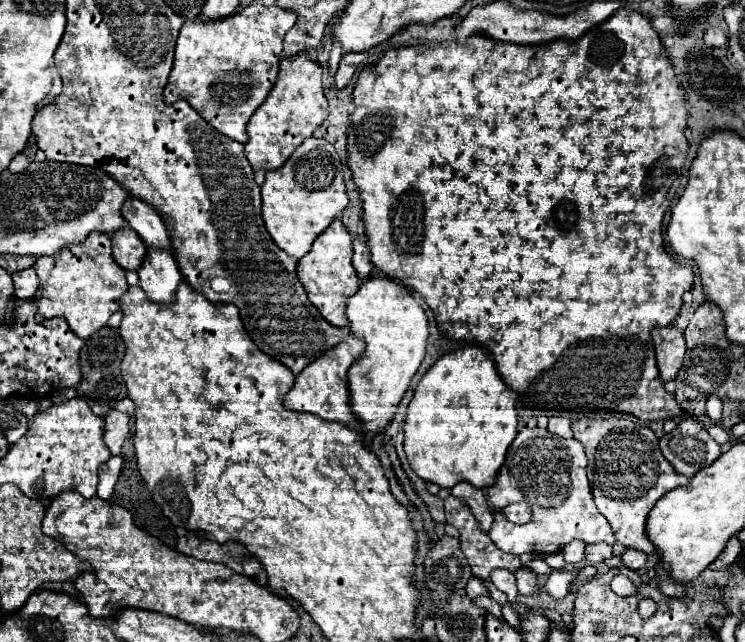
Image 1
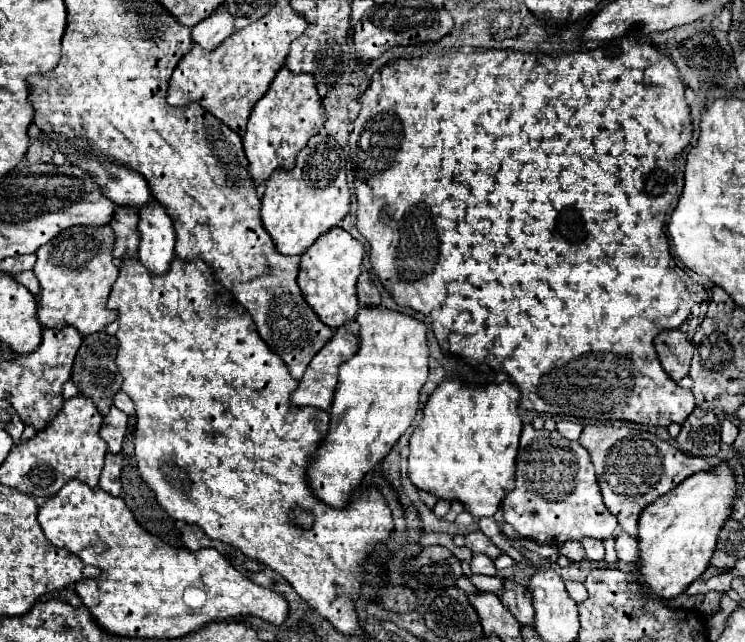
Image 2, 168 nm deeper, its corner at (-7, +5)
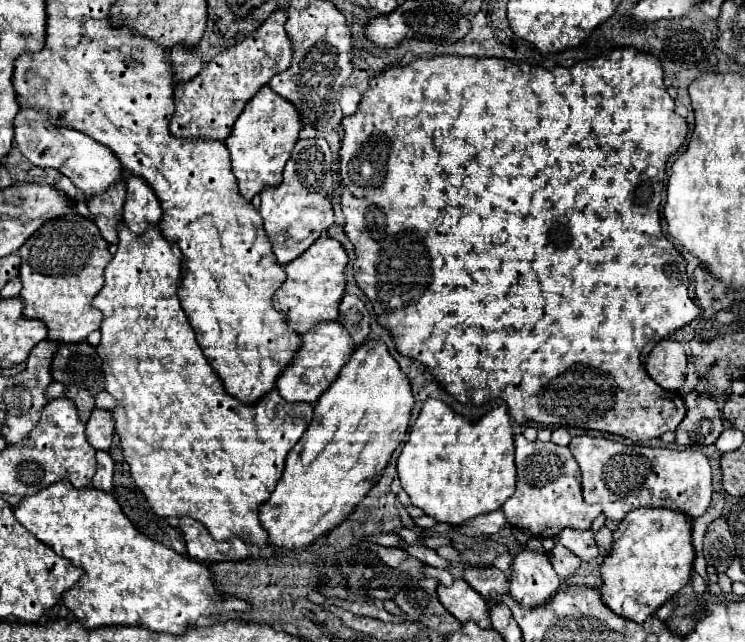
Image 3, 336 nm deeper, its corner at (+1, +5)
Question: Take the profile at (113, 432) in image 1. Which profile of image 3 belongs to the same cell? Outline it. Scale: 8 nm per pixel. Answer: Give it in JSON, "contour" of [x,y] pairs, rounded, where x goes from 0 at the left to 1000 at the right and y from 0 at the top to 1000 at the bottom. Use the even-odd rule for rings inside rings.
{"contour":[[[126,636],[115,660],[115,682],[129,701],[145,701],[153,676],[153,645],[148,639]]]}

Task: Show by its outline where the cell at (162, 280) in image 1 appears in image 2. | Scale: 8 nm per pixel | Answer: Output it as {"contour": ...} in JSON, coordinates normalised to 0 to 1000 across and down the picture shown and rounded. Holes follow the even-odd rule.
{"contour":[[[201,312],[196,321],[191,321],[185,336],[185,402],[204,427],[220,427],[228,417],[228,405],[234,402],[236,361],[231,340],[212,312]]]}

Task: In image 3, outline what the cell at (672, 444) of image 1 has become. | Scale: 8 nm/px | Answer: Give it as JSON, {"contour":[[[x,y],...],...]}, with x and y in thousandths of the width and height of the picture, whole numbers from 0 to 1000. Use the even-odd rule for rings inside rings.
{"contour":[[[932,607],[918,617],[921,648],[913,657],[907,676],[910,695],[950,695],[958,692],[972,670],[964,632],[956,620],[937,617]]]}

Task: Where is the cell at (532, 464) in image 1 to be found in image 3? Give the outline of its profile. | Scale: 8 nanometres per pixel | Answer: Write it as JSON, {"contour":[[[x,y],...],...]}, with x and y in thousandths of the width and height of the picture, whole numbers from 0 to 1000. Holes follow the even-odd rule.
{"contour":[[[701,676],[690,682],[693,695],[693,766],[674,788],[679,810],[687,822],[706,826],[722,838],[746,838],[757,822],[792,826],[800,804],[808,801],[803,788],[784,782],[779,766],[779,735],[770,710],[762,698],[746,695],[744,688],[706,685]]]}

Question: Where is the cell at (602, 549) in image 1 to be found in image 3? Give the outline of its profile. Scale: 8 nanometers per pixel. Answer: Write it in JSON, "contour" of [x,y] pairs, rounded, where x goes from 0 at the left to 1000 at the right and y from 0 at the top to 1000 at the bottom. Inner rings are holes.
{"contour":[[[760,822],[760,826],[754,826],[754,832],[746,835],[746,844],[754,847],[757,854],[762,854],[765,860],[770,860],[779,872],[792,875],[792,872],[803,869],[803,850],[800,850],[797,832],[792,826],[776,829],[776,826]]]}

